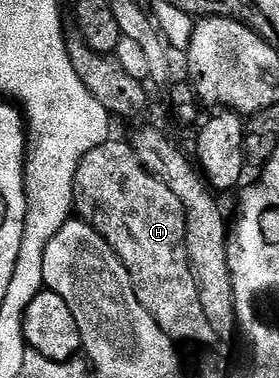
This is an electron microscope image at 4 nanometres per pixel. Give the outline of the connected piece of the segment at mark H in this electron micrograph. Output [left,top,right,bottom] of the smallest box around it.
[75,139,217,344]

